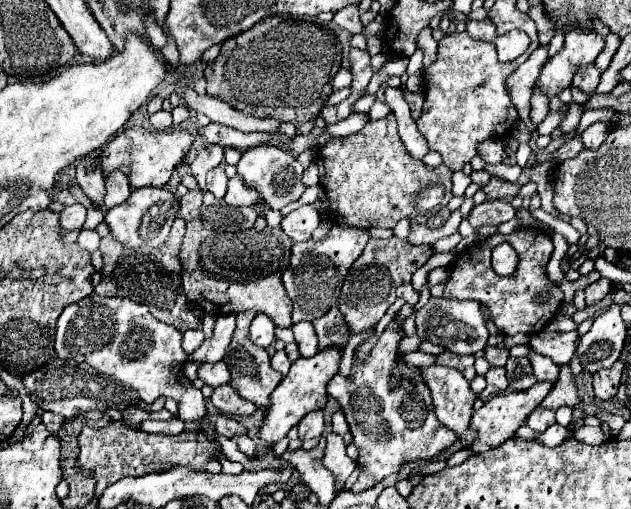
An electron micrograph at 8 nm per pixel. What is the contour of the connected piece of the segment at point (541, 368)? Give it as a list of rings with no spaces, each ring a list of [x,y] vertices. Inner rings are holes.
[[[528,352],[528,358],[532,360],[532,368],[534,368],[536,380],[554,382],[558,378],[558,366],[550,358],[546,358],[542,354],[536,354],[536,352]]]

